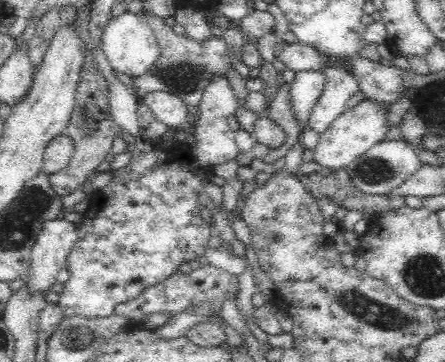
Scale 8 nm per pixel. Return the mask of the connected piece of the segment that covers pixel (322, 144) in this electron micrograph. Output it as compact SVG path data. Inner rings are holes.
M365 98L352 109L347 109L337 116L329 124L329 128L325 128L325 132L319 134L317 144L313 149L313 161L331 171L343 169L365 154L369 148L381 142L389 127L387 111L381 105Z

